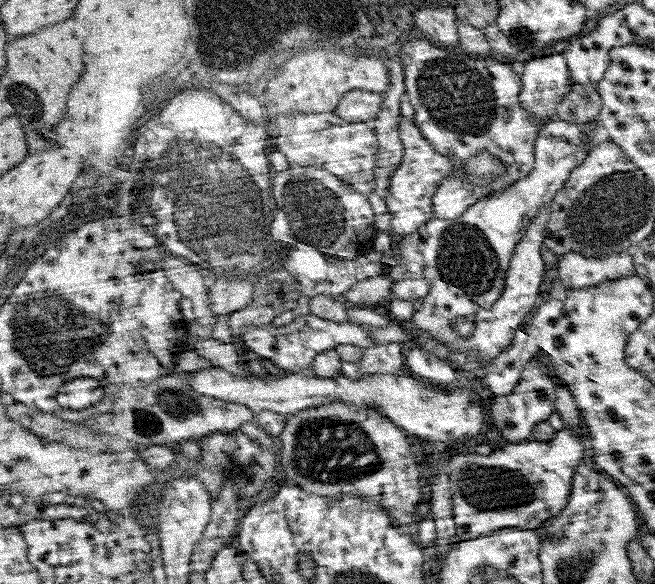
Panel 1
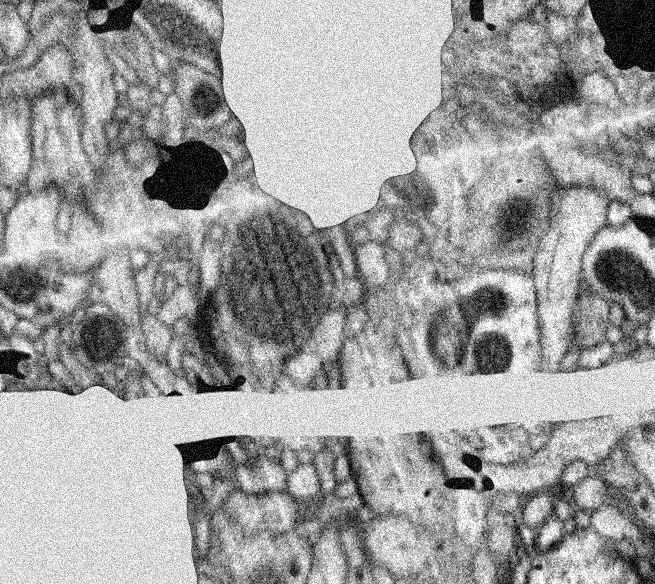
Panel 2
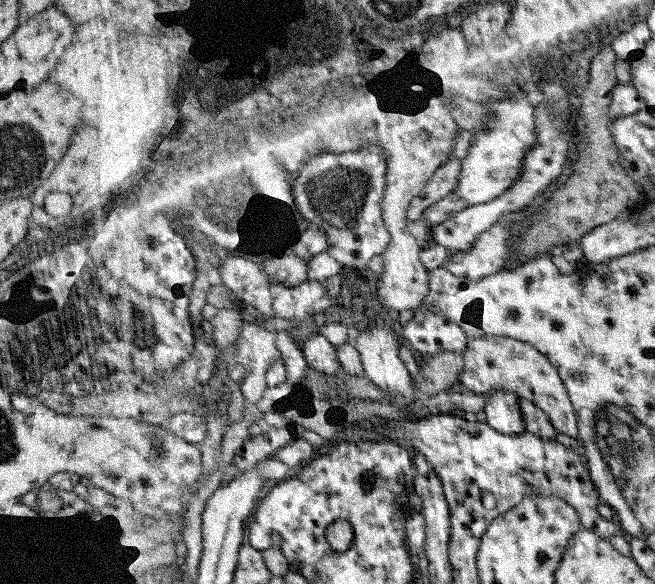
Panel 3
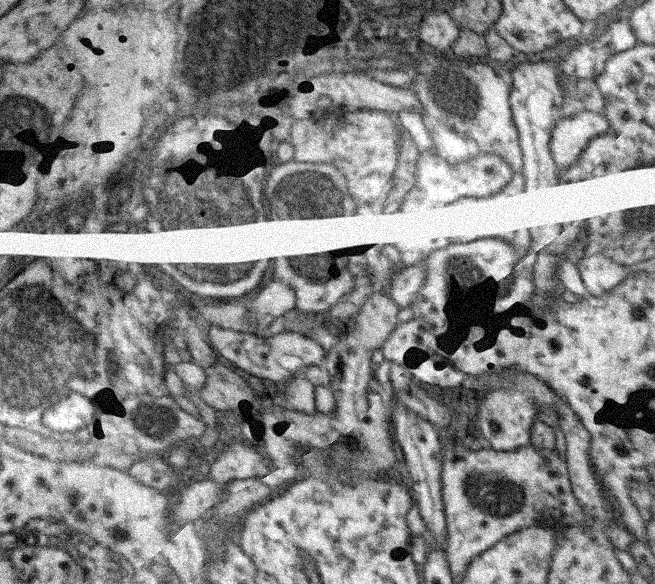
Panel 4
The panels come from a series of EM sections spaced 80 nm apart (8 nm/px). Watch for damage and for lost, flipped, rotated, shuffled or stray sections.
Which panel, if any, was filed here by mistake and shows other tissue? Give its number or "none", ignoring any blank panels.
2

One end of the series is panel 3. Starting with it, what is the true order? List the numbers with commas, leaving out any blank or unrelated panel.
3, 4, 1

